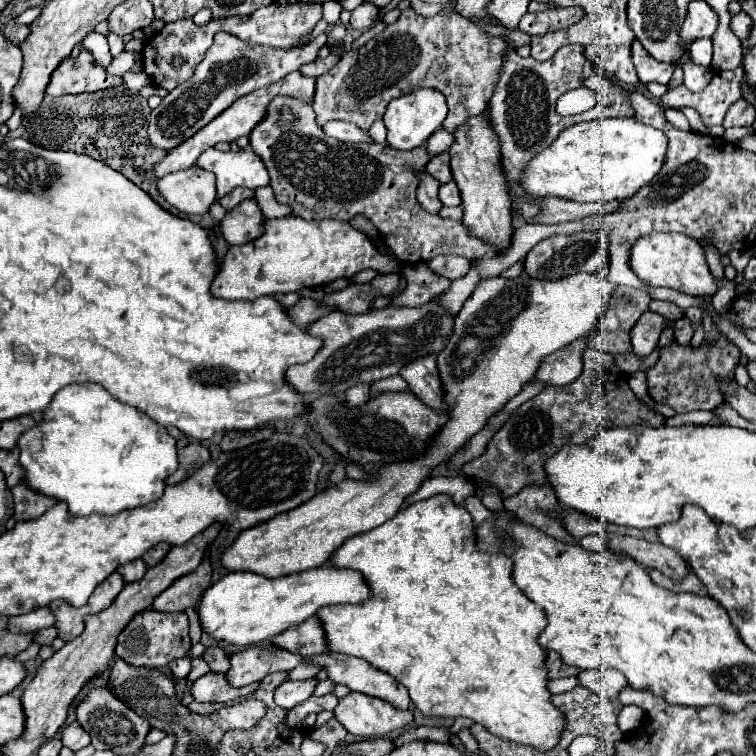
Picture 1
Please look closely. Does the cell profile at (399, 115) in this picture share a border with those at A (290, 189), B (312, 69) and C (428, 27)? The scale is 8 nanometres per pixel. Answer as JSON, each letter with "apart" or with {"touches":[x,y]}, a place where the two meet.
{"A":{"touches":[403,150]},"B":"apart","C":{"touches":[417,89]}}

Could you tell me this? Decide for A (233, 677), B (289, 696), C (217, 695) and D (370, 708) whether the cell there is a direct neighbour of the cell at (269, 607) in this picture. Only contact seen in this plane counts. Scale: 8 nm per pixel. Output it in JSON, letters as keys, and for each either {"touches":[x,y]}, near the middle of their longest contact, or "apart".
{"A":{"touches":[256,644]},"B":"apart","C":"apart","D":"apart"}

